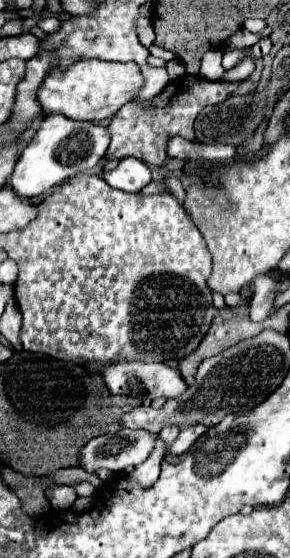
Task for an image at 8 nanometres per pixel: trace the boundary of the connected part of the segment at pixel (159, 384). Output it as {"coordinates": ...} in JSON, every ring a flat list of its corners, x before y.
{"coordinates":[[117,362,103,370,105,384,113,394,131,398,177,398,187,390,179,370,167,364,145,362]]}

